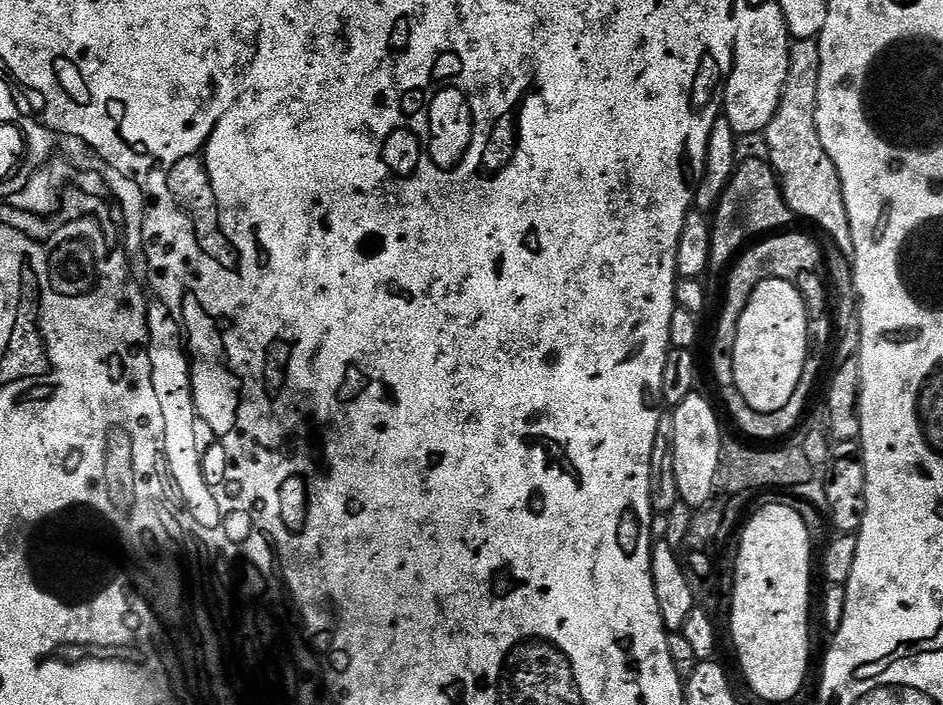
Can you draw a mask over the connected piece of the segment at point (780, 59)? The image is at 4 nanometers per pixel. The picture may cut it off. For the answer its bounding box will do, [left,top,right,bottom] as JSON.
[722,2,793,136]

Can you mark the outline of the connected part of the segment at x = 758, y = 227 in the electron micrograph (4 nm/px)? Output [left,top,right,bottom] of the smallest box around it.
[710,160,794,273]

